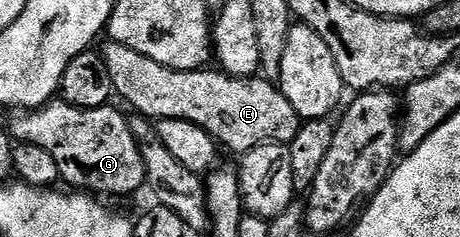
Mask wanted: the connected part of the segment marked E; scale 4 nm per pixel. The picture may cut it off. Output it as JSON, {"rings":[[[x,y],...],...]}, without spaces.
{"rings":[[[109,40],[99,48],[101,58],[107,66],[107,74],[111,74],[113,91],[119,97],[122,96],[130,104],[134,113],[148,117],[156,122],[159,120],[186,120],[195,122],[207,134],[211,134],[222,149],[230,148],[236,154],[250,152],[264,144],[290,144],[299,134],[302,126],[302,118],[287,102],[287,98],[281,93],[280,87],[274,81],[256,76],[228,76],[220,70],[198,70],[196,72],[184,72],[183,70],[171,70],[165,68],[159,62],[151,62],[143,54],[131,50],[131,46],[123,46],[119,42]]]}

